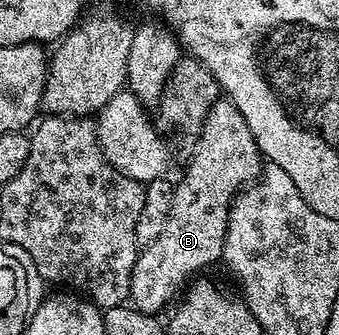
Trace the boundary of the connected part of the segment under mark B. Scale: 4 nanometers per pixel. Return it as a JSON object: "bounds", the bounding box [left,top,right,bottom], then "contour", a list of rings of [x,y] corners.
{"bounds":[129,99,263,314],"contour":[[[219,99],[210,107],[196,137],[197,150],[181,182],[178,180],[174,184],[171,215],[167,215],[163,232],[159,239],[144,246],[137,254],[129,301],[141,313],[160,314],[160,309],[182,292],[185,277],[192,278],[197,275],[192,273],[222,260],[233,198],[242,186],[261,176],[263,158],[260,147],[255,143],[255,135],[251,135],[251,127],[247,127],[247,119],[243,119],[227,99]]]}

